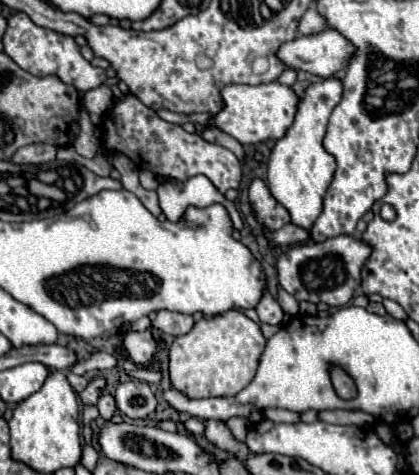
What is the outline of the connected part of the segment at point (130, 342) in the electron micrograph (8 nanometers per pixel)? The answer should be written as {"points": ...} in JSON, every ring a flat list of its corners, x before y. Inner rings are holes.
{"points":[[127,329,123,339,125,339,123,347,125,347,129,359,139,363,139,365,145,365,155,355,155,351,157,351,157,343,155,343,155,339,151,337,149,331,135,333,135,331]]}

